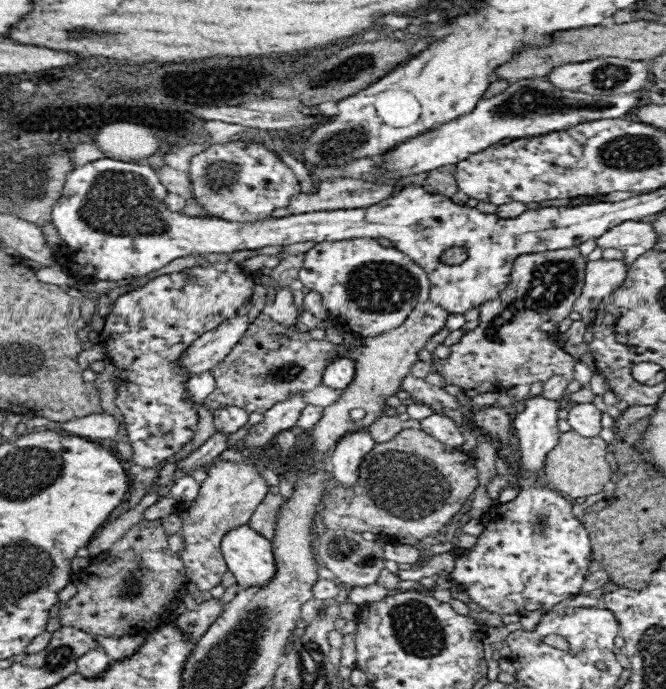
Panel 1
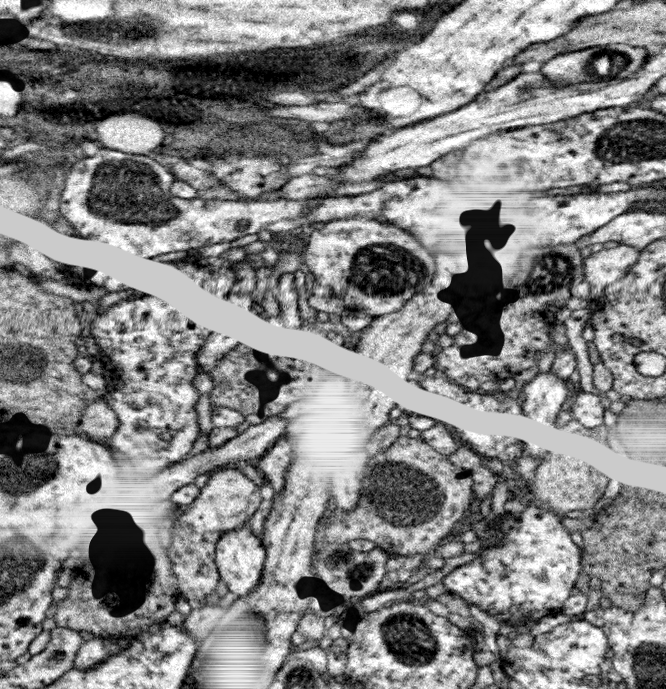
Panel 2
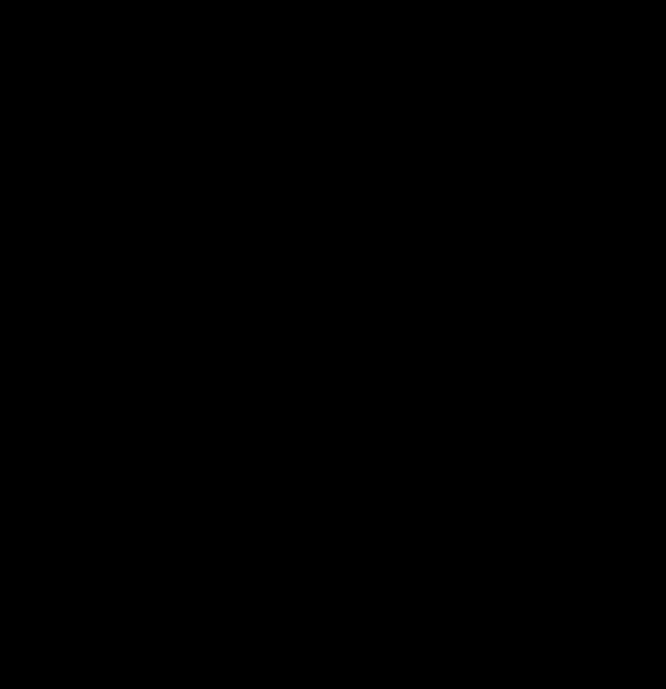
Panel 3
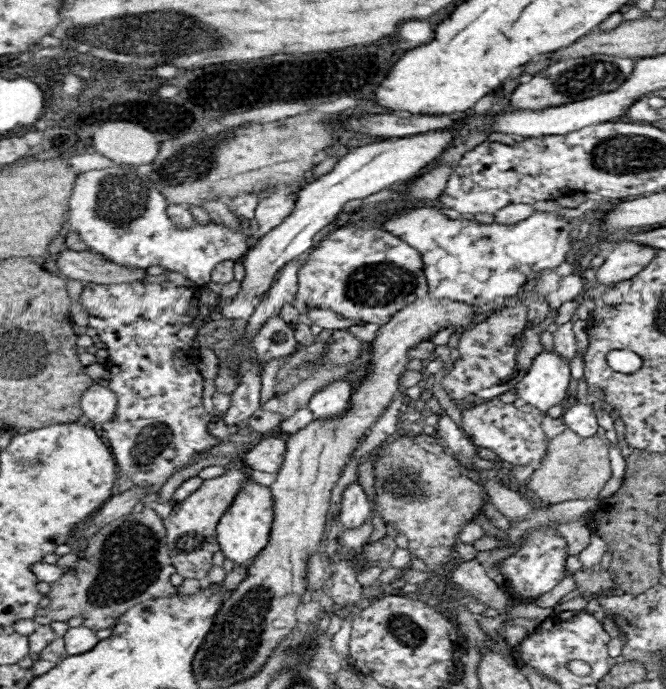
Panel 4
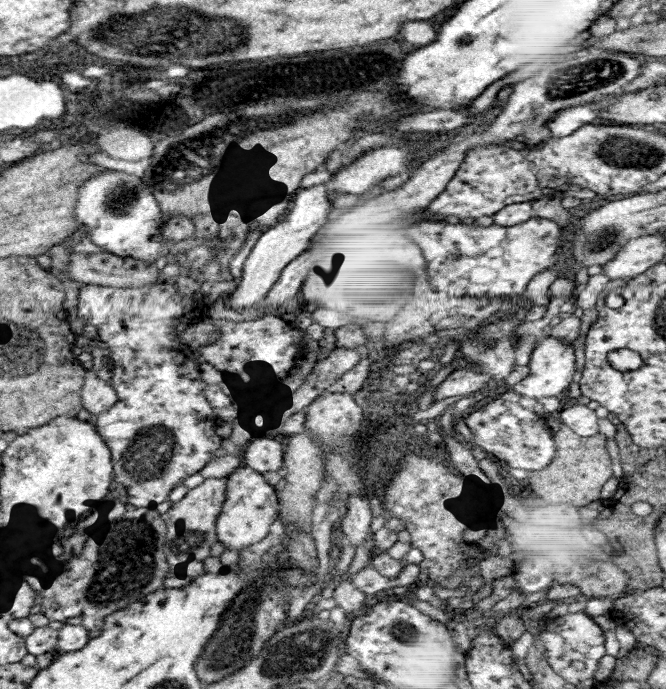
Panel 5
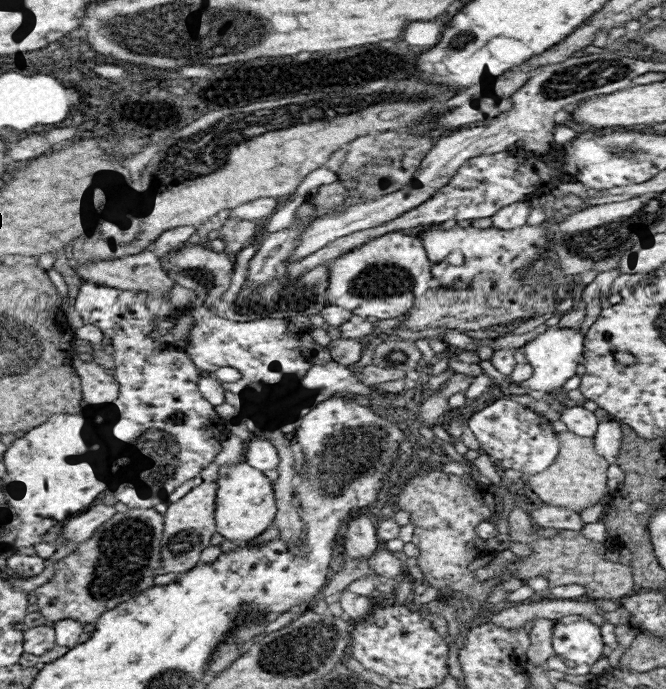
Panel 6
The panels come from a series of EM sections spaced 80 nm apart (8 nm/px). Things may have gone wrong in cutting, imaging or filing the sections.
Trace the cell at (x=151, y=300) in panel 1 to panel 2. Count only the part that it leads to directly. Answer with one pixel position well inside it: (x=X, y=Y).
(x=148, y=344)

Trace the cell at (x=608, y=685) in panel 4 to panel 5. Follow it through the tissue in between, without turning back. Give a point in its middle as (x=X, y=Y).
(x=633, y=666)

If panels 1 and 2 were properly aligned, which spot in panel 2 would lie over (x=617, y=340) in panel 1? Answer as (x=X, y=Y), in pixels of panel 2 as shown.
(x=620, y=331)

